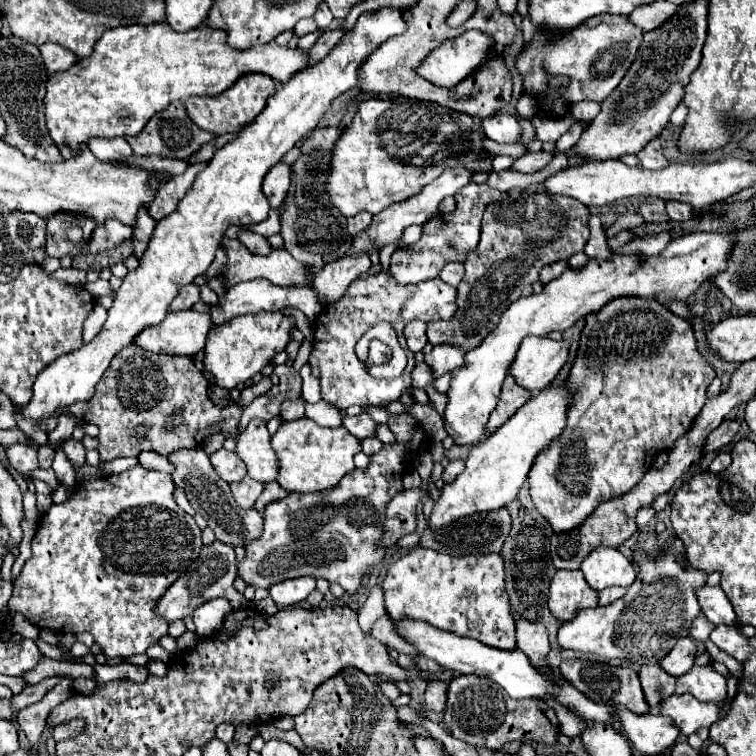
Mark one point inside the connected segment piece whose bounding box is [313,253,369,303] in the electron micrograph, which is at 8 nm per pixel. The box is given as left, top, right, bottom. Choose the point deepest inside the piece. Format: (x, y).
(332, 281)

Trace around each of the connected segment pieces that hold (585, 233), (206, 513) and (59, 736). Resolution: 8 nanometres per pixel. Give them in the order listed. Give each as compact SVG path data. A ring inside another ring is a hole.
M531 185L531 189L523 189L521 195L517 199L511 199L507 197L505 201L497 201L497 203L491 203L487 209L485 209L485 215L483 215L483 231L481 231L481 241L477 245L477 249L473 249L473 253L469 253L469 257L465 259L465 277L461 281L461 285L457 289L461 289L461 313L457 313L451 321L433 321L433 323L427 323L427 339L431 345L439 345L439 343L455 343L455 345L461 345L465 351L471 351L475 349L497 325L497 321L501 319L501 315L505 313L505 309L521 299L521 297L529 297L533 293L533 283L539 279L539 271L545 267L545 265L551 265L555 261L565 261L567 257L575 255L575 253L583 253L587 241L589 241L589 225L587 225L587 219L589 219L589 209L585 205L581 205L579 201L573 201L571 197L561 197L561 195L551 195L547 193L541 185Z
M181 448L179 451L171 453L169 459L171 459L171 463L175 463L175 473L173 473L175 485L183 487L183 491L189 497L191 507L199 515L203 515L203 519L215 531L215 535L221 543L227 543L233 547L245 547L247 539L261 537L261 529L263 529L261 513L257 513L255 509L245 511L237 505L233 505L233 495L229 491L229 485L213 471L213 467L209 463L209 455L205 451L201 448Z
M71 719L71 721L57 725L53 729L53 737L55 737L55 741L65 741L65 739L81 735L83 731L85 731L85 721L83 719Z

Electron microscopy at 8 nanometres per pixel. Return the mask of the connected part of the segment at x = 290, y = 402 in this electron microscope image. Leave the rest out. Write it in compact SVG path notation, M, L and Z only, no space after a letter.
M299 397L299 399L287 399L283 405L281 405L281 417L283 421L293 421L293 419L301 419L305 417L305 399Z

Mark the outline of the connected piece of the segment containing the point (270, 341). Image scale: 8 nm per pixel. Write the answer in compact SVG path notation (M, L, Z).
M281 311L273 313L249 313L235 317L227 325L219 325L209 331L205 345L205 371L211 373L217 387L233 389L239 383L245 383L255 373L259 373L285 345L291 341L291 331L295 329L295 319L283 315Z

